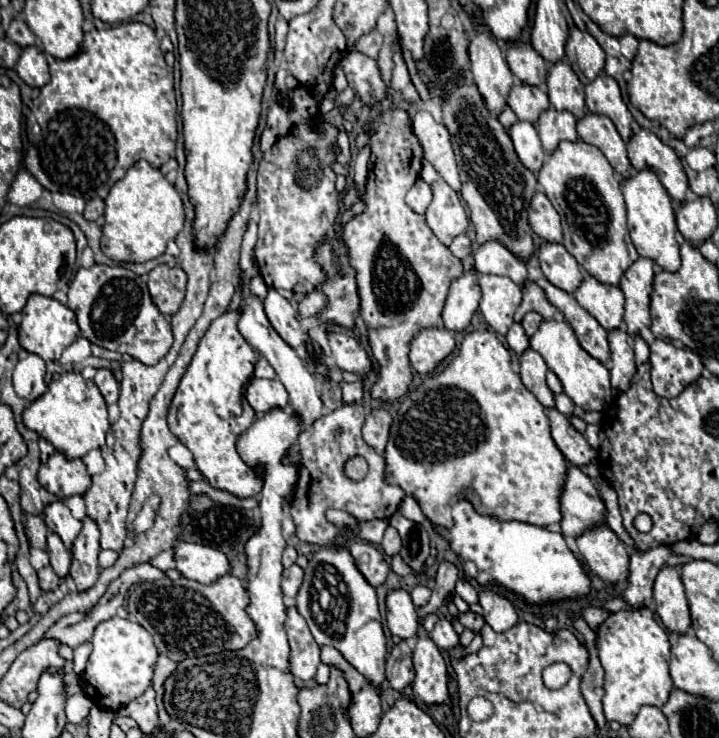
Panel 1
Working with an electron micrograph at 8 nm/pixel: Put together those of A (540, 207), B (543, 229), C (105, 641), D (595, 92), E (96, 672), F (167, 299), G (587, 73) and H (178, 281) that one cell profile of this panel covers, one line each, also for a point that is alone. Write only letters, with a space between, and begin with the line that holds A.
A B
C E
D
F H
G

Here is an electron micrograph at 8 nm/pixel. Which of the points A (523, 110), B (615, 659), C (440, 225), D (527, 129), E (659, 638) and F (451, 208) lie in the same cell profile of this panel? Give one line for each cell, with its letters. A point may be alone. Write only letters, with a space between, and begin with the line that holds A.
A
B E
C F
D

